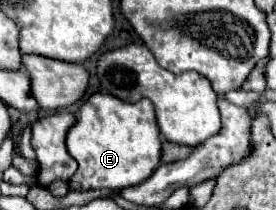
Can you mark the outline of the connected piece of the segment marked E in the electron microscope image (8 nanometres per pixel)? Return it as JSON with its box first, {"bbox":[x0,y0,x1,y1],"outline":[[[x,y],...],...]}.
{"bbox":[67,94,161,190],"outline":[[[91,94],[79,108],[77,122],[67,132],[67,150],[79,164],[77,174],[69,182],[71,190],[121,190],[145,182],[159,164],[161,152],[161,136],[151,100],[123,102],[109,94]]]}

